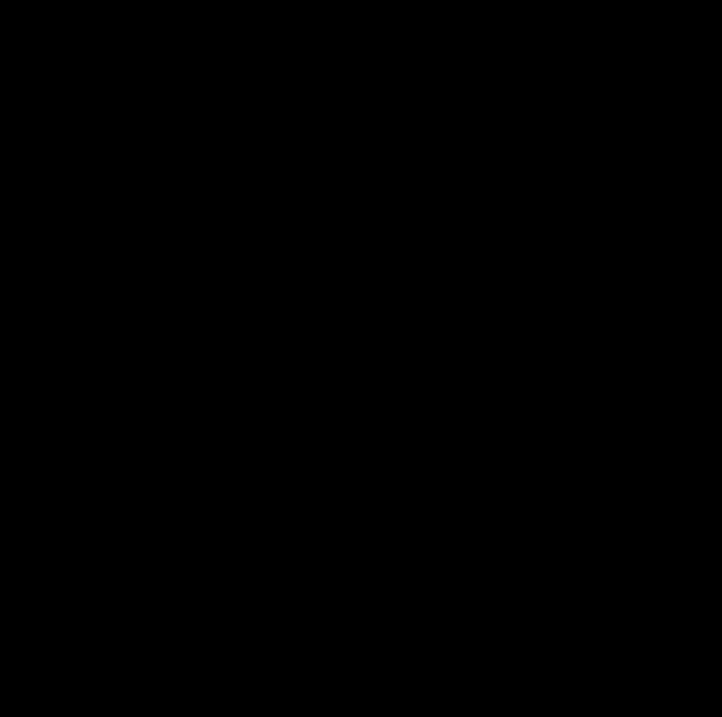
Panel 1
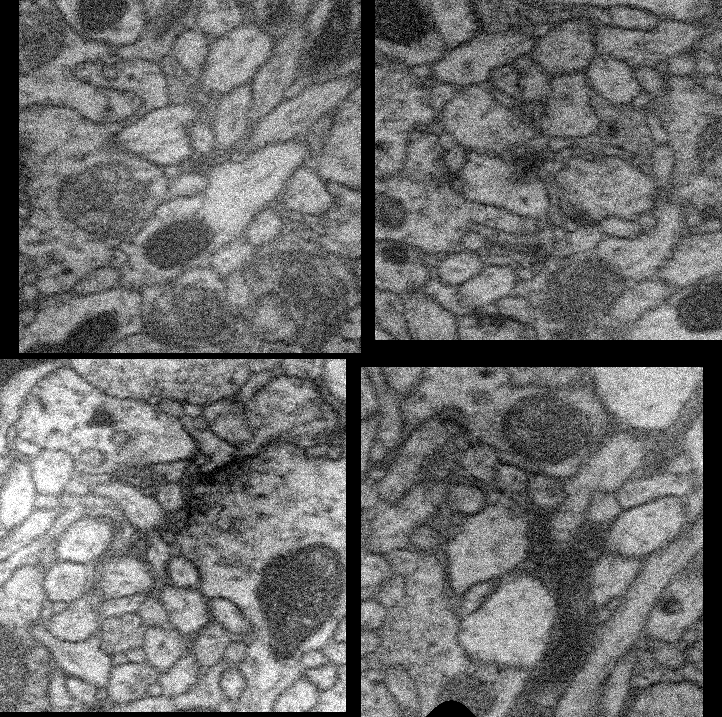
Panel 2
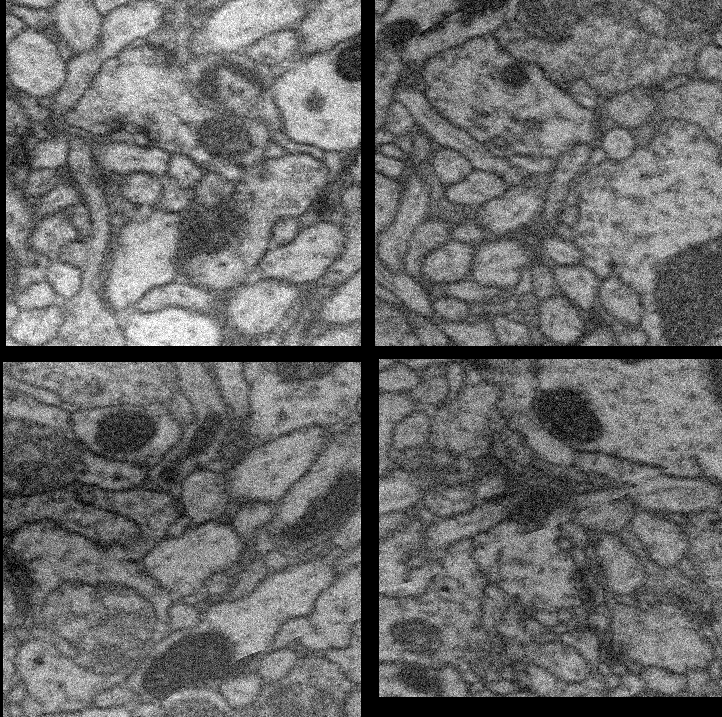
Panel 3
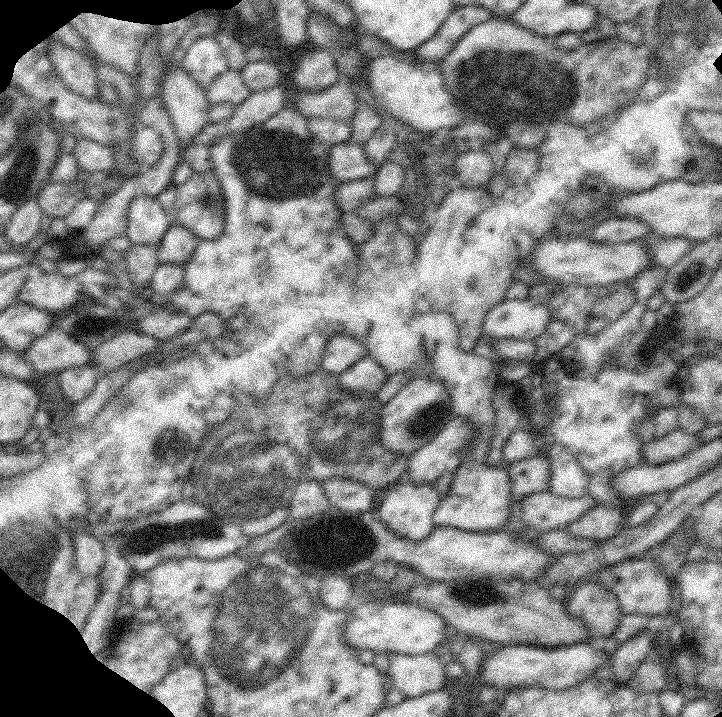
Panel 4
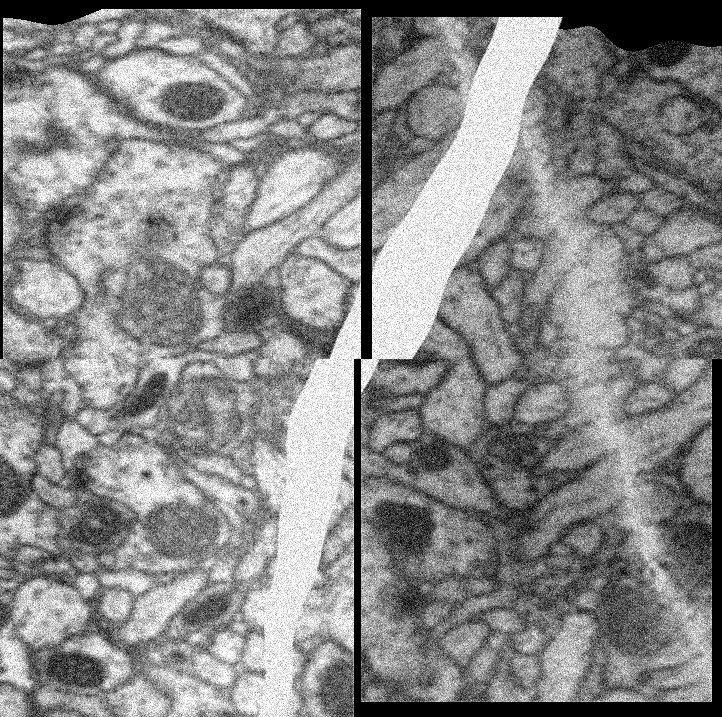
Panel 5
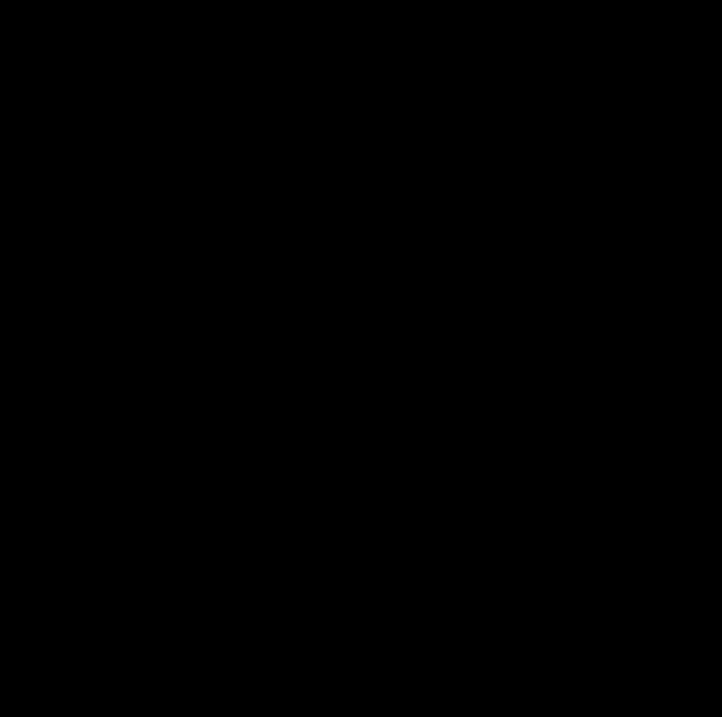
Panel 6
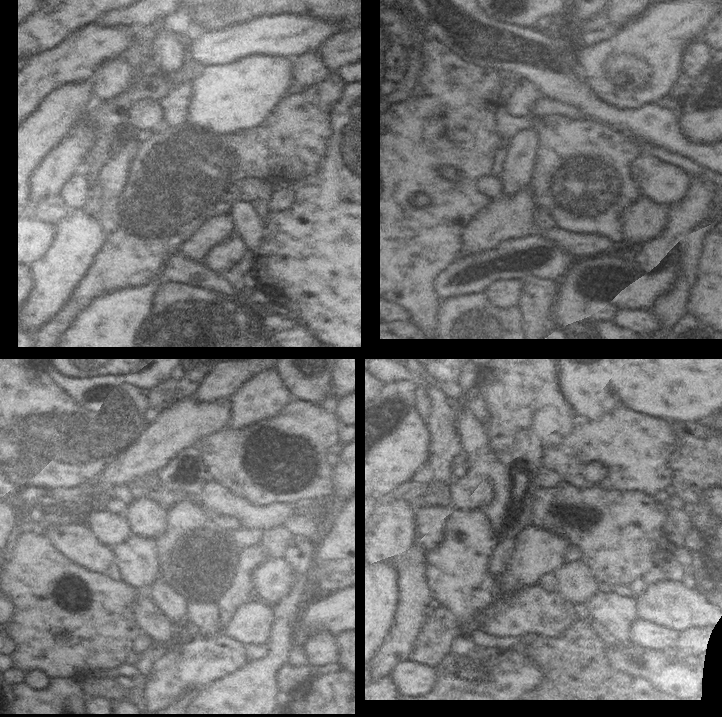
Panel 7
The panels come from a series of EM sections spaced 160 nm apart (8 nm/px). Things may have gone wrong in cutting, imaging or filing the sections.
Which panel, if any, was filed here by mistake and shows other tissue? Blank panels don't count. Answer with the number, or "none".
none

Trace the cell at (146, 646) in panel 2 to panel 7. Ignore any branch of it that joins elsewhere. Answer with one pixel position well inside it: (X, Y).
(138, 558)

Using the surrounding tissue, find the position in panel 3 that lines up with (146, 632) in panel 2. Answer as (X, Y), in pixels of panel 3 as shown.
(537, 318)

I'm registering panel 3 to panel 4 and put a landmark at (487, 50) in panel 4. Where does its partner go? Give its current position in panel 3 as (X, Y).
(215, 273)

